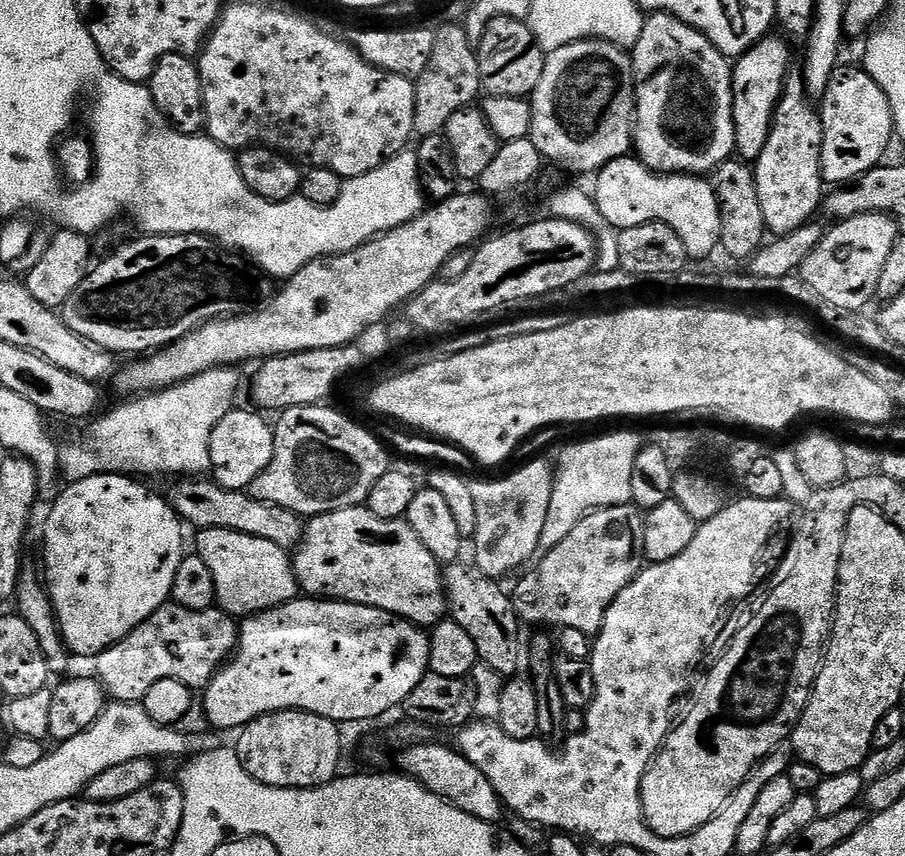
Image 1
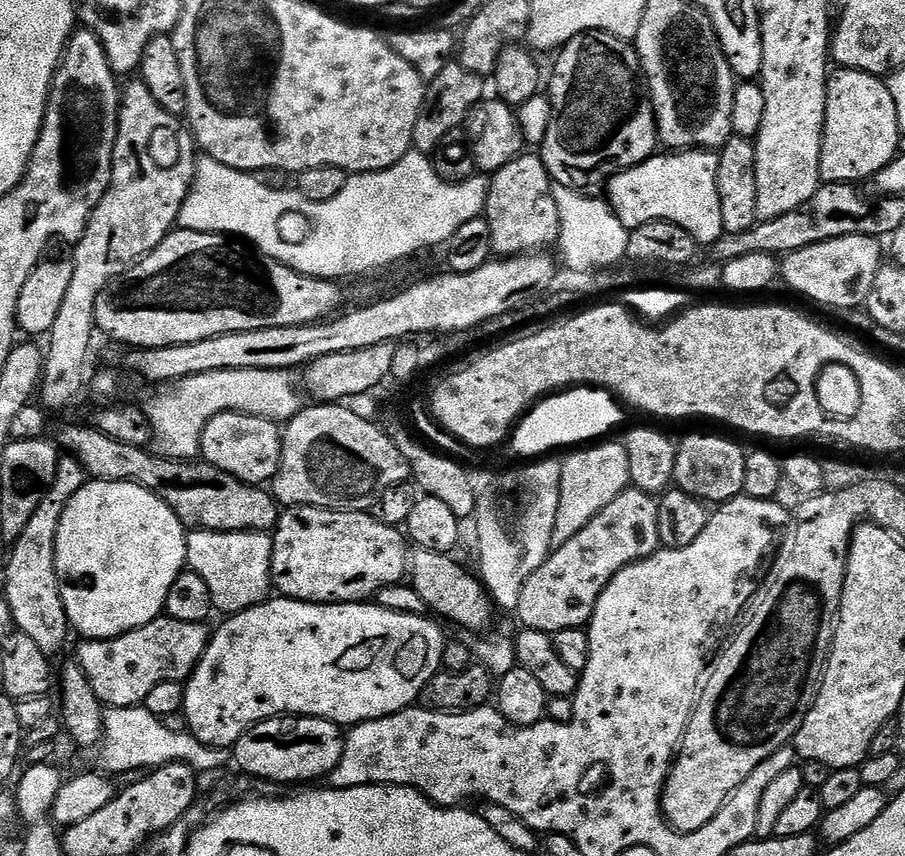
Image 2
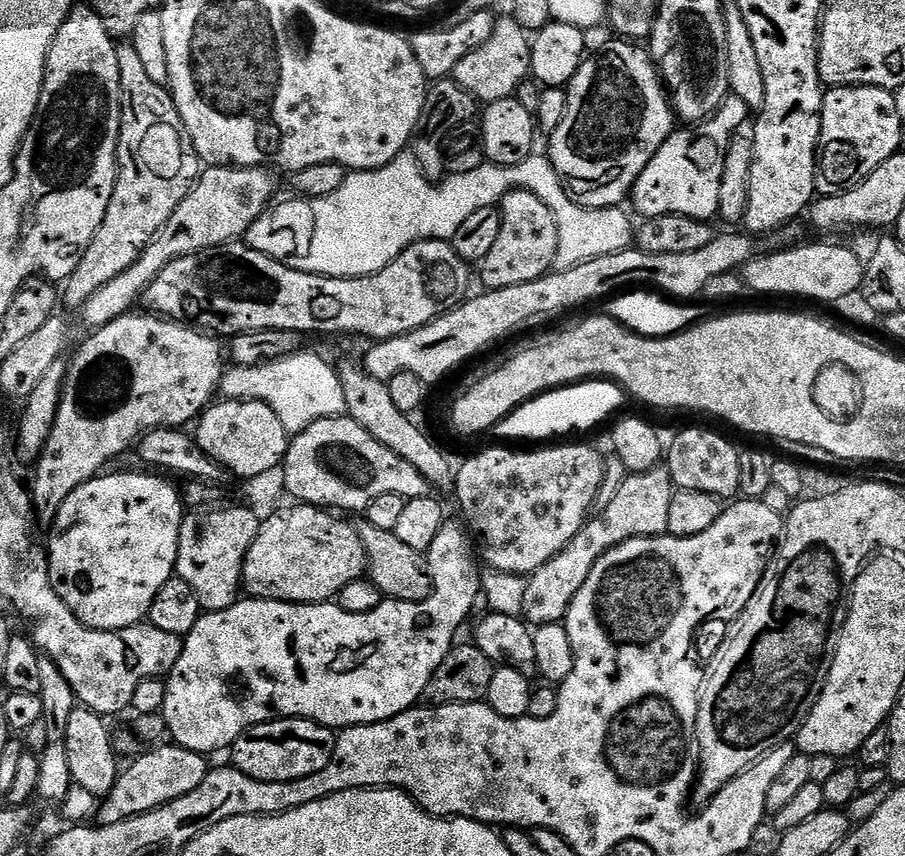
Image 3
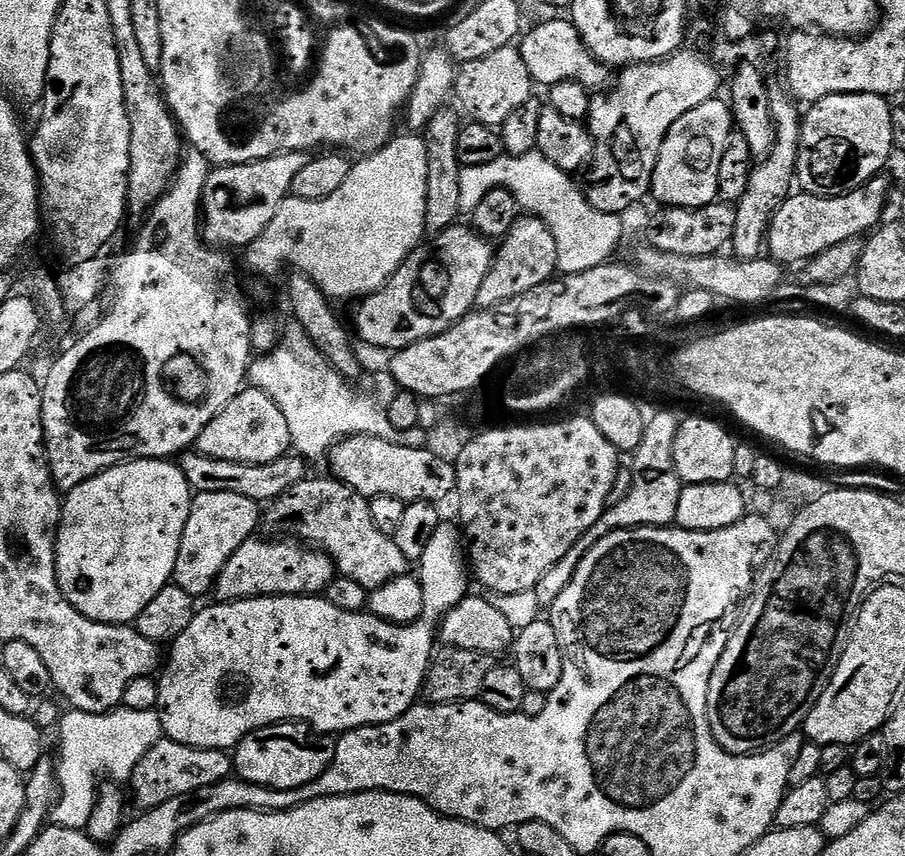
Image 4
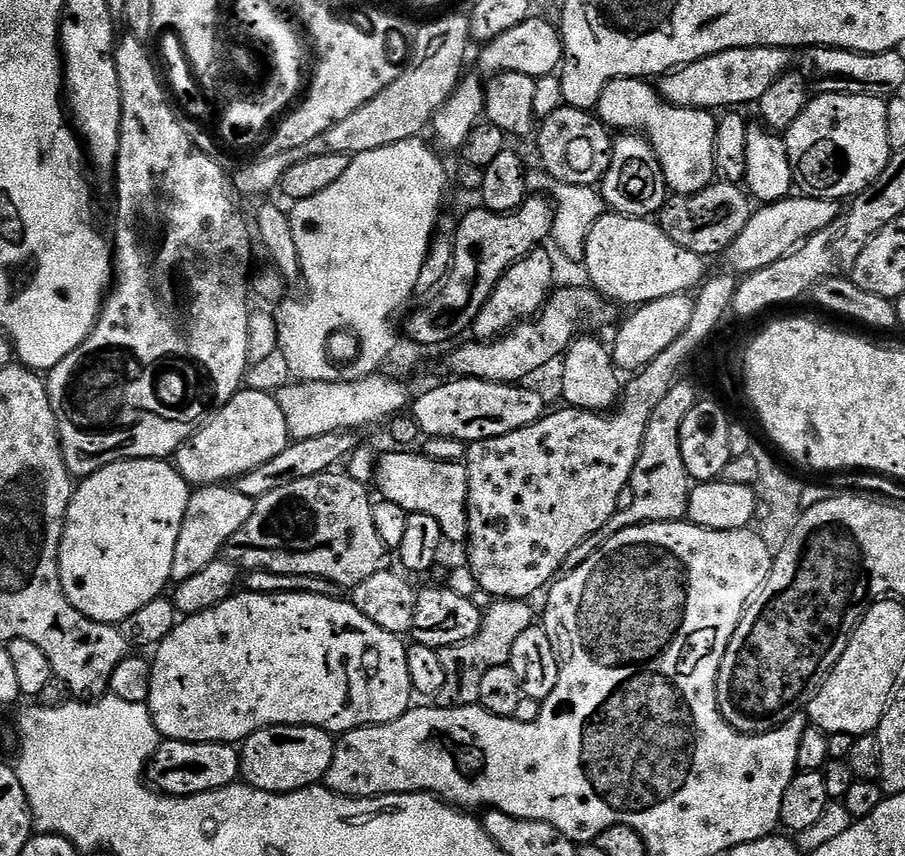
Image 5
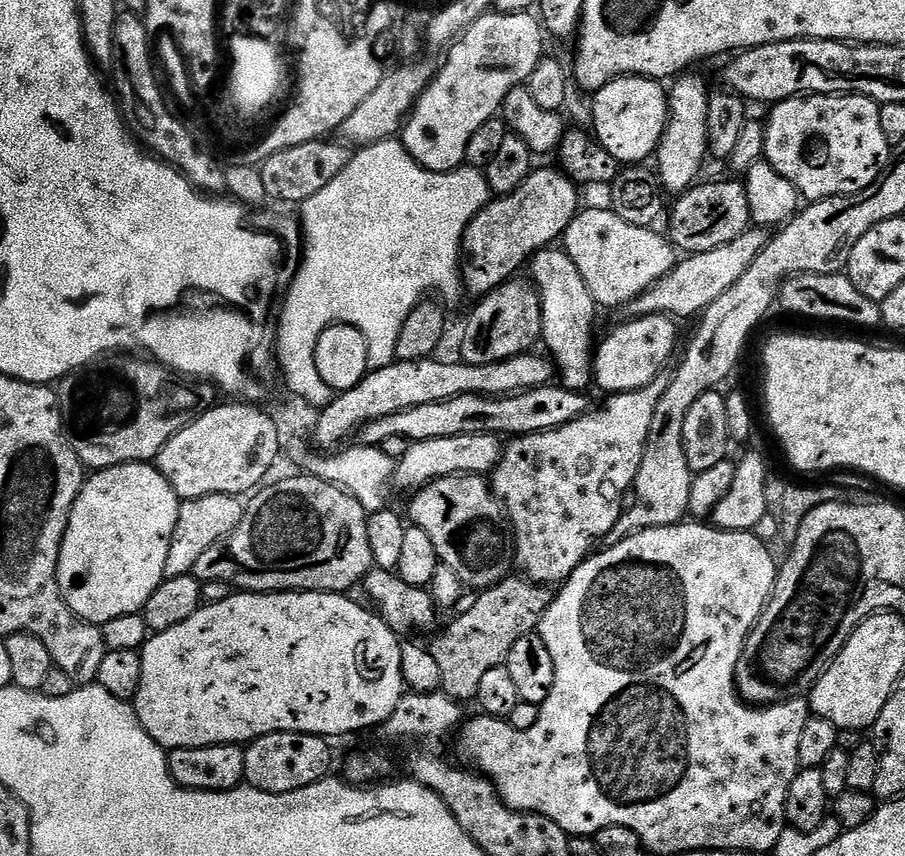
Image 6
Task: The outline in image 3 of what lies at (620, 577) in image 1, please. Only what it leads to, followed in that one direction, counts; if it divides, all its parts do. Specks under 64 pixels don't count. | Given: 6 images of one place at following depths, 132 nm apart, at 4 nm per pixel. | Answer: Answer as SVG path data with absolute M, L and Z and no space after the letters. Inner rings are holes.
M664 466L648 472L634 472L622 480L618 494L614 494L608 504L584 523L571 542L554 558L550 558L550 562L527 577L523 619L532 626L561 623L568 615L570 602L578 598L578 590L582 590L586 578L590 578L594 562L598 562L606 550L614 550L614 546L622 546L622 542L630 542L630 538L665 535L670 526L670 498L673 491L672 479Z

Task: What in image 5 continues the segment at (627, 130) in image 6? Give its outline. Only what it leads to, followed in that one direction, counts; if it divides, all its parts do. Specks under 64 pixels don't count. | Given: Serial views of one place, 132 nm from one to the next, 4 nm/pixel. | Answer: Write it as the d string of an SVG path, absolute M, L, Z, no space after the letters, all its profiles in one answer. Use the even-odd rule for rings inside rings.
M625 78L622 80L611 80L602 90L602 98L599 107L612 108L612 113L606 117L607 123L616 130L635 130L643 134L648 143L651 144L658 162L662 166L662 174L666 178L669 189L675 195L689 196L695 192L701 192L709 184L716 180L714 170L714 134L716 133L717 117L711 111L703 108L675 108L668 103L655 87L652 88L647 79Z

